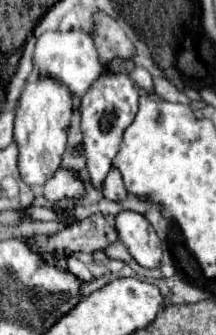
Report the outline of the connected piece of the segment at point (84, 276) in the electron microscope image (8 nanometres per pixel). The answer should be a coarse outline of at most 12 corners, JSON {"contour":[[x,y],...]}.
{"contour":[[68,257],[68,271],[82,283],[94,275],[76,257]]}

